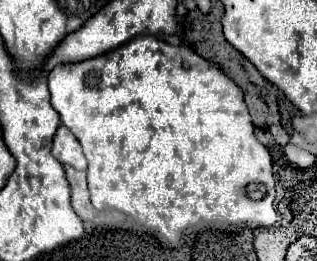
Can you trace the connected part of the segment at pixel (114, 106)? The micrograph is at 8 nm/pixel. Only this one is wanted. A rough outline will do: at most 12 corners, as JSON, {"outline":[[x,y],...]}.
{"outline":[[136,36],[48,74],[96,210],[272,228],[242,90]]}

